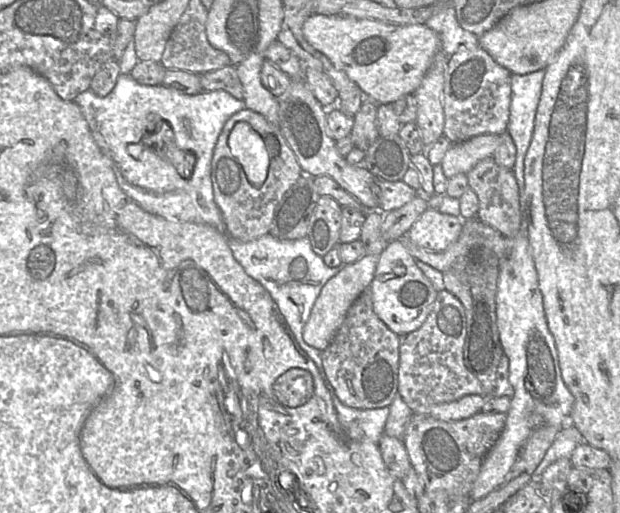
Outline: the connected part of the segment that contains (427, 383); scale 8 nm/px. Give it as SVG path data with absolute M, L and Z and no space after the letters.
M437 291L423 324L416 330L399 335L399 364L397 393L414 413L428 413L428 409L436 404L455 401L465 395L483 396L480 381L463 363L463 346L466 336L466 318L461 302L450 292Z

